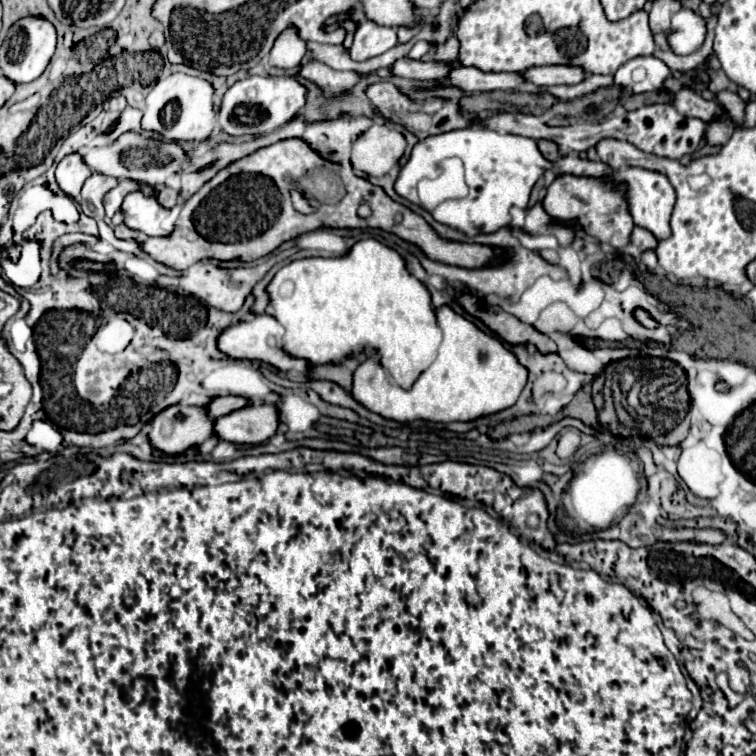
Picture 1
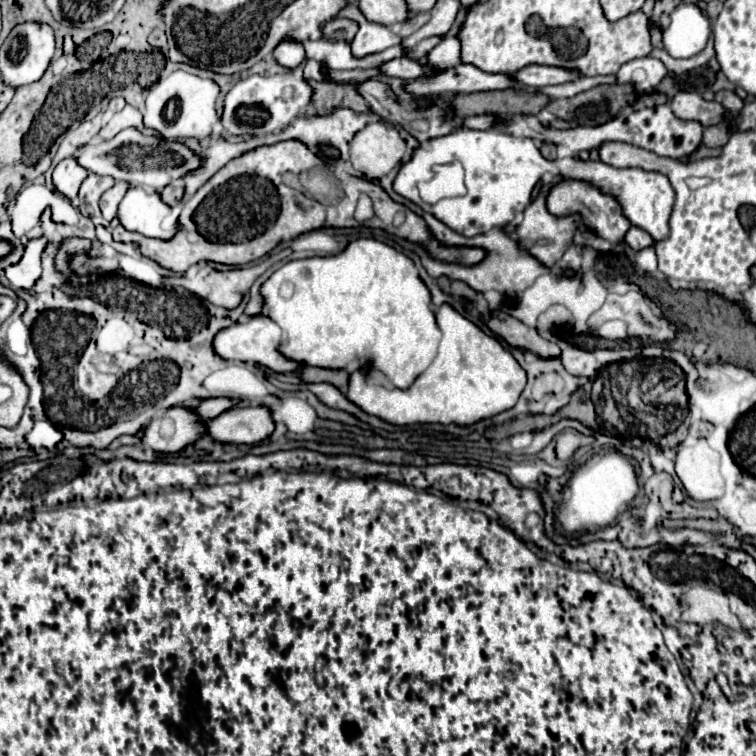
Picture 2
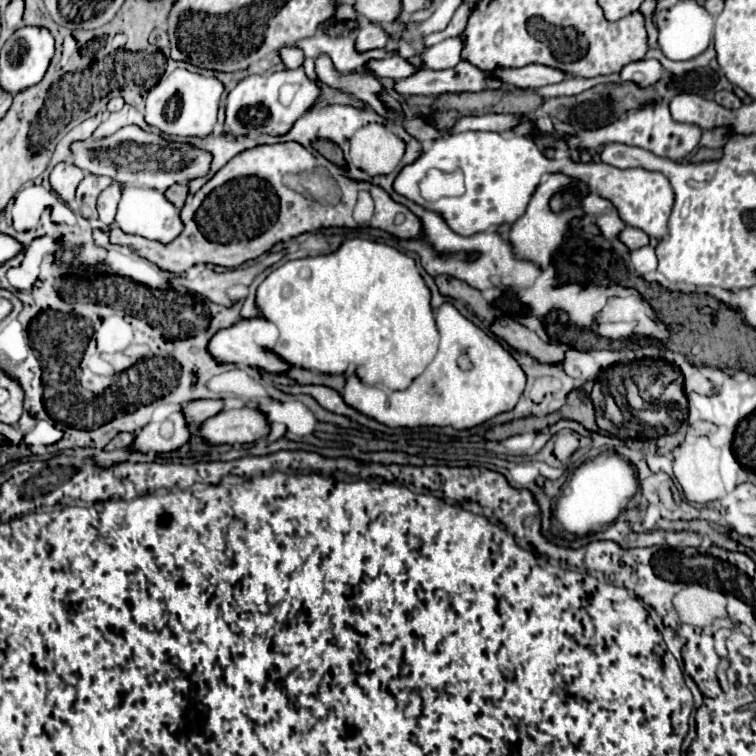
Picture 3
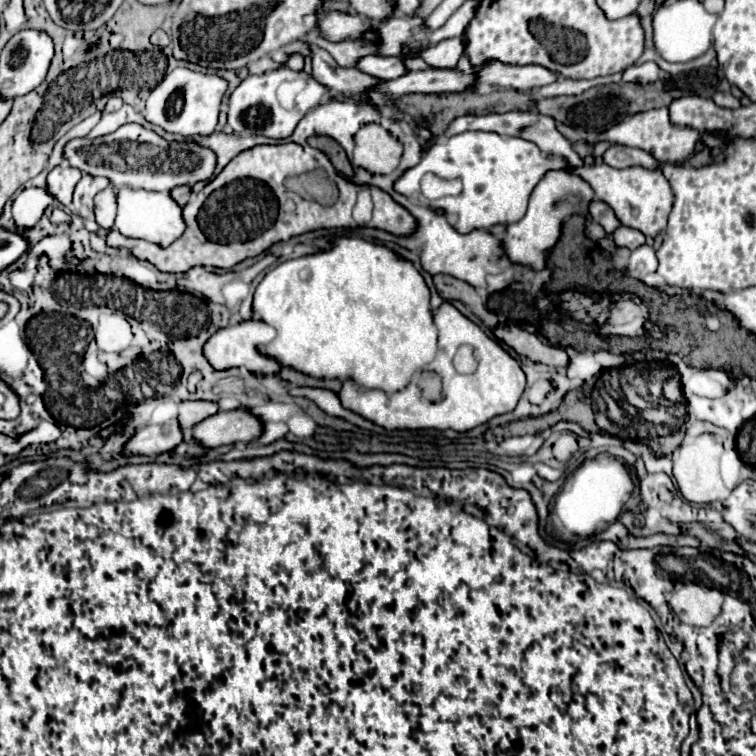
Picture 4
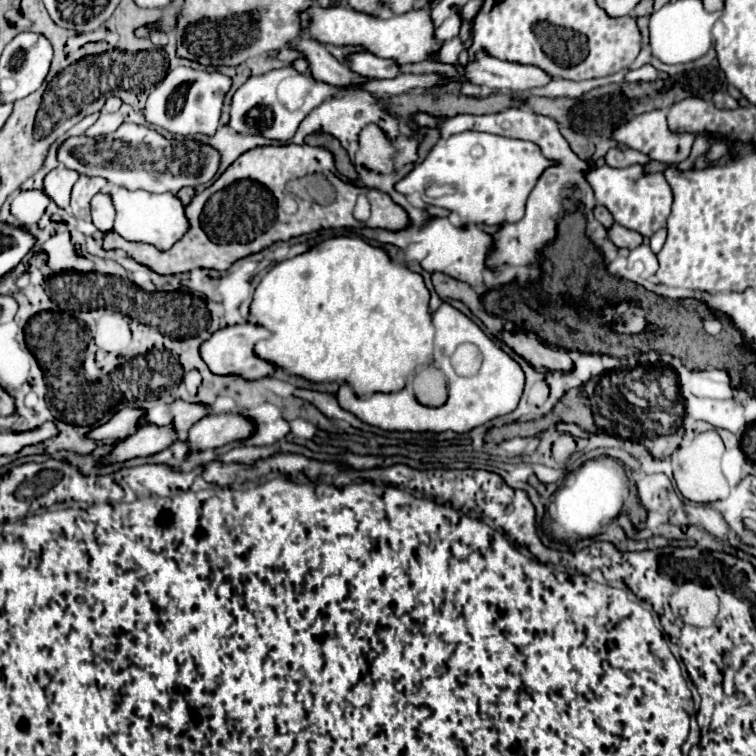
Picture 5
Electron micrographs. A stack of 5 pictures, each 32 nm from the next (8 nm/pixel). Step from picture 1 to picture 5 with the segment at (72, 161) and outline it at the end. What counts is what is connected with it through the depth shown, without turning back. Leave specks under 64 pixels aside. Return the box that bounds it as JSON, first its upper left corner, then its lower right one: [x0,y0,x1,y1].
[44,168,78,210]

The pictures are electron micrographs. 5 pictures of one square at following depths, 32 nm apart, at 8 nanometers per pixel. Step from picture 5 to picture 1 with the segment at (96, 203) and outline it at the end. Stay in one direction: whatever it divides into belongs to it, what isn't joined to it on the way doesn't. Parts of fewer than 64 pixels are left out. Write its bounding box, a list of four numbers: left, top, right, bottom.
[102,180,152,218]

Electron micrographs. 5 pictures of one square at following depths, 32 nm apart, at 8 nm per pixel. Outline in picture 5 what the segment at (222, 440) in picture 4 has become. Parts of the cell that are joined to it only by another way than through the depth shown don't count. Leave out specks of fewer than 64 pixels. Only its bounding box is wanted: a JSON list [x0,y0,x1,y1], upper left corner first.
[186,414,254,452]

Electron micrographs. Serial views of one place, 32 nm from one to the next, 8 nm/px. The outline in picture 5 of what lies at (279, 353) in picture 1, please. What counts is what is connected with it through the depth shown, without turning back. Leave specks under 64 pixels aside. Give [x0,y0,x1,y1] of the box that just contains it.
[200,324,272,380]

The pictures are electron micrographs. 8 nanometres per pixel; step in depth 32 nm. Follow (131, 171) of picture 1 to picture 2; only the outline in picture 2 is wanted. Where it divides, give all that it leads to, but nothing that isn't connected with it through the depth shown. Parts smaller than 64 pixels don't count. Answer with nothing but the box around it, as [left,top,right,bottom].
[76,128,202,190]

